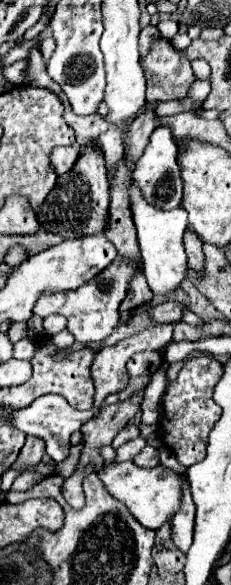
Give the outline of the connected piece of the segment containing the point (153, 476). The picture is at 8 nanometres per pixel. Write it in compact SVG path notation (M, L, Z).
M116 462L112 466L102 468L98 472L98 476L104 482L104 488L108 490L108 494L112 498L120 500L122 504L126 504L126 508L132 512L132 516L136 516L136 520L148 530L158 530L164 522L168 522L172 518L172 514L180 506L182 476L178 472L166 470L162 466L140 468L134 462Z

